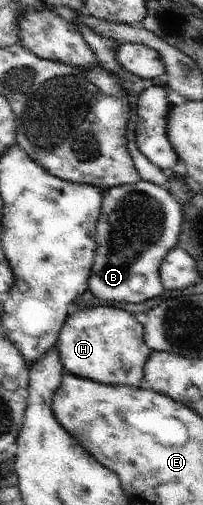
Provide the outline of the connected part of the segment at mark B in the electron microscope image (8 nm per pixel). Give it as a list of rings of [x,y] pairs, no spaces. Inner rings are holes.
[[[141,179],[105,192],[96,222],[98,247],[88,280],[88,289],[94,297],[131,304],[160,297],[165,290],[160,279],[160,265],[170,250],[178,246],[183,217],[180,203],[165,186]]]

